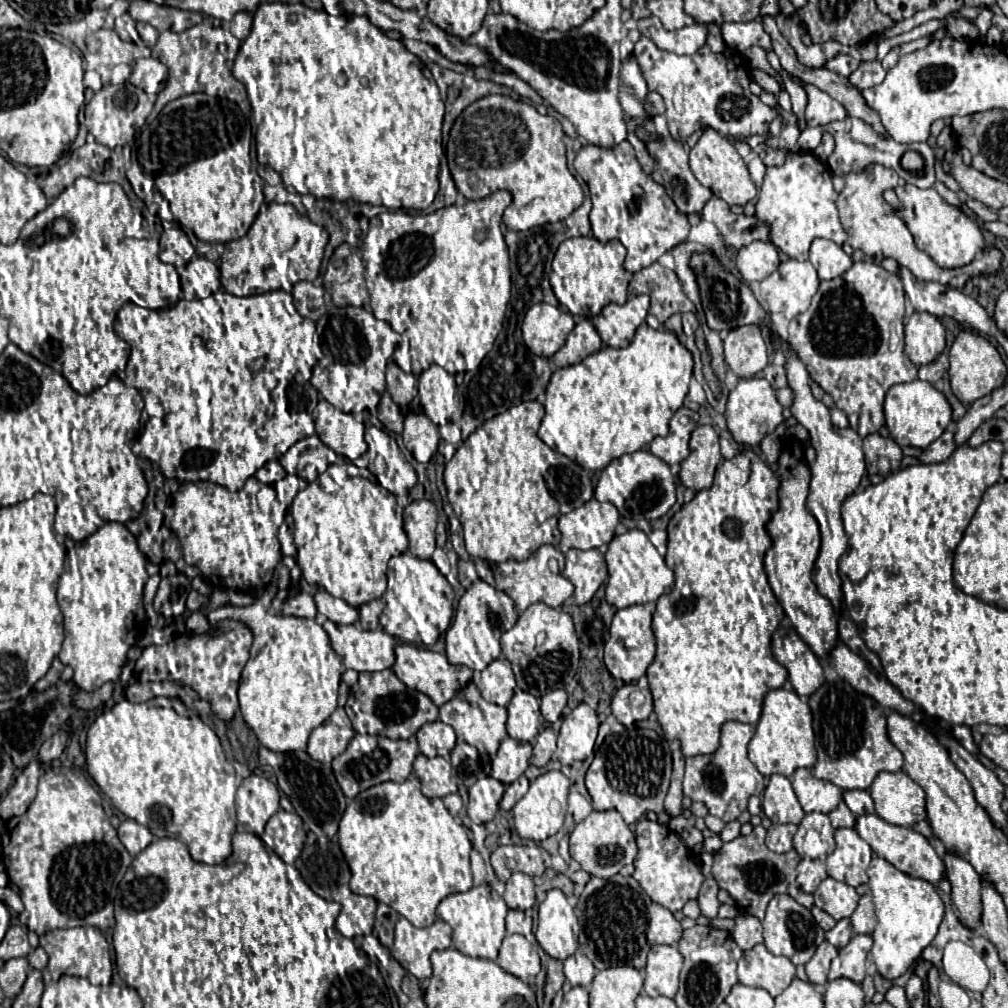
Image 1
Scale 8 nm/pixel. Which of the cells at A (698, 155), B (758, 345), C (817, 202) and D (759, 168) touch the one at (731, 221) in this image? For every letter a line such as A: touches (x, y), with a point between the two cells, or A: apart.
A: touches (723, 201)
B: apart
C: touches (765, 225)
D: apart

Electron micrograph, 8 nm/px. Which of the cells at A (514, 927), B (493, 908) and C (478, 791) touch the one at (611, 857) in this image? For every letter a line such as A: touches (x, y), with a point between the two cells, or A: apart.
A: apart
B: apart
C: apart

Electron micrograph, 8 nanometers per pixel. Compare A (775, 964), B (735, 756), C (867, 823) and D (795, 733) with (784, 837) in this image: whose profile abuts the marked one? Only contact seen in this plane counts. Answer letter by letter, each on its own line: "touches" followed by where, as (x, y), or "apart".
A: apart
B: apart
C: apart
D: apart

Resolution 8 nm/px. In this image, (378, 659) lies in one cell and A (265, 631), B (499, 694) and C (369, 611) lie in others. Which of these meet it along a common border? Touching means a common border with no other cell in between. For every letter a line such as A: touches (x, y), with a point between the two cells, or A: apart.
A: touches (331, 645)
B: apart
C: touches (365, 628)

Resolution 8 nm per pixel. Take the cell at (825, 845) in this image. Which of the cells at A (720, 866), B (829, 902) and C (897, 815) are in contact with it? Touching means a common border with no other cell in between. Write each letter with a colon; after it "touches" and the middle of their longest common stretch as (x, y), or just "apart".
A: touches (797, 852)
B: apart
C: apart

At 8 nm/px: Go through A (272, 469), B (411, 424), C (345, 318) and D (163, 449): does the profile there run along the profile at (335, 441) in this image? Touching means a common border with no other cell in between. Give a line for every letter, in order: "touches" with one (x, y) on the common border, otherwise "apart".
A: apart
B: apart
C: touches (336, 407)
D: touches (312, 416)

